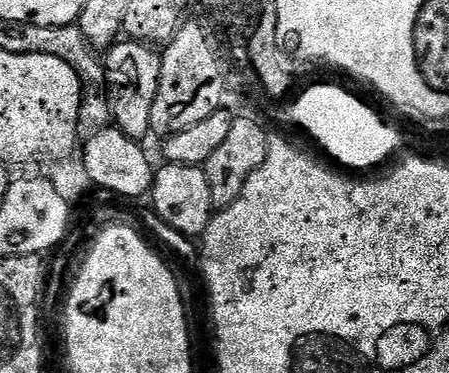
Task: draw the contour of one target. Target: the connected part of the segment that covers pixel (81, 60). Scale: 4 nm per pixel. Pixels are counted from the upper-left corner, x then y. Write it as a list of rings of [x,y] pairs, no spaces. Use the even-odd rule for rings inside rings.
[[[80,24],[60,25],[59,27],[24,26],[23,33],[33,37],[27,45],[28,52],[55,55],[55,59],[63,59],[67,67],[71,67],[81,80],[81,110],[77,135],[82,142],[90,141],[99,131],[110,128],[113,112],[109,110],[109,85],[105,81],[105,62],[83,35]],[[37,36],[41,36],[41,41]]]

